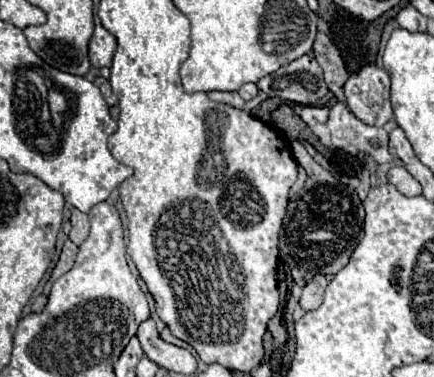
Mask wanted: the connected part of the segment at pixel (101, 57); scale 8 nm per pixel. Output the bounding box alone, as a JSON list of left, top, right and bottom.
[89,23,117,67]

